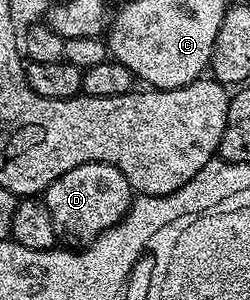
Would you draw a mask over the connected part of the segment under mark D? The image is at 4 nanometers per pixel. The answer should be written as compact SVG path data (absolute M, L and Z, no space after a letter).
M83 164L62 174L62 178L55 180L43 192L42 198L50 210L50 218L54 218L57 237L69 249L80 250L93 244L106 230L124 219L134 193L122 170L109 164Z

